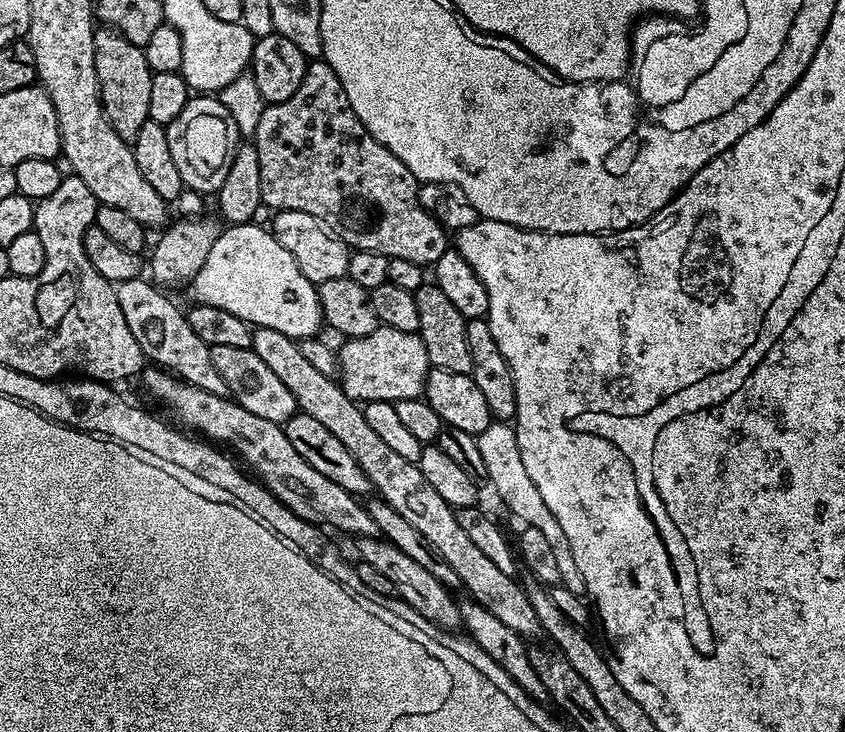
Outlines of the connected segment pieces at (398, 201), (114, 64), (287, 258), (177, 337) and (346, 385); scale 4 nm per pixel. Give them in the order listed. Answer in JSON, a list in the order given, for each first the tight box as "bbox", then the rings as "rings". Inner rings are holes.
[{"bbox":[254,58,449,266],"rings":[[[322,58],[313,59],[309,63],[306,74],[302,78],[302,86],[298,86],[298,90],[294,90],[294,94],[290,98],[286,98],[286,102],[269,104],[265,107],[264,113],[258,121],[254,143],[258,152],[261,171],[261,198],[265,209],[272,208],[271,210],[281,212],[302,210],[306,214],[314,214],[314,218],[323,222],[339,240],[345,240],[349,249],[378,250],[378,254],[386,254],[389,258],[406,258],[406,262],[414,262],[421,266],[434,266],[438,262],[438,258],[442,258],[442,254],[449,251],[449,233],[420,204],[420,189],[416,176],[410,174],[407,166],[390,150],[386,150],[386,146],[379,144],[366,130],[366,126],[358,118],[358,114],[354,114],[354,110],[350,106],[350,98],[346,98],[346,90],[342,90],[342,82],[338,82],[338,74],[334,74],[334,70]]]},{"bbox":[94,27,153,142],"rings":[[[97,27],[94,31],[94,46],[94,70],[104,117],[110,122],[118,138],[131,142],[149,119],[150,82],[153,72],[148,69],[144,49],[122,38],[122,34],[118,34],[113,28]]]},{"bbox":[190,222,322,342],"rings":[[[256,222],[234,224],[225,227],[220,237],[214,242],[210,254],[206,257],[206,266],[198,270],[198,274],[190,282],[192,300],[197,304],[218,306],[218,310],[230,310],[230,314],[238,314],[248,324],[256,328],[278,330],[278,334],[286,334],[297,342],[315,337],[322,328],[320,315],[320,294],[317,285],[311,284],[298,270],[298,262],[294,262],[294,254],[278,242],[267,227],[259,228]]]},{"bbox":[115,278,228,396],"rings":[[[137,278],[115,285],[118,306],[122,306],[122,314],[126,318],[126,326],[130,326],[130,334],[138,338],[138,346],[142,354],[155,367],[179,376],[187,384],[198,386],[210,394],[228,396],[226,382],[214,370],[214,362],[210,362],[210,348],[194,330],[190,330],[187,315],[165,294],[151,279]]]},{"bbox":[338,328,430,400],"rings":[[[375,328],[365,336],[353,336],[338,348],[338,383],[351,400],[421,399],[430,367],[422,338],[406,330]]]}]

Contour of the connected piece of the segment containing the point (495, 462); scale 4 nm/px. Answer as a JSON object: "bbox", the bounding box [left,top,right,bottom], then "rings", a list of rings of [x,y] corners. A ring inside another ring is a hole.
{"bbox":[476,422,585,597],"rings":[[[493,422],[482,430],[482,434],[476,437],[478,450],[482,454],[482,462],[486,462],[487,483],[504,499],[504,504],[522,520],[525,525],[534,527],[550,547],[554,550],[554,559],[558,562],[559,573],[561,574],[560,584],[574,594],[583,597],[585,595],[582,574],[578,574],[578,566],[574,562],[574,554],[570,554],[570,542],[566,542],[566,534],[562,534],[562,526],[558,526],[558,518],[550,514],[546,502],[542,502],[542,494],[538,494],[538,486],[526,474],[526,466],[522,466],[522,454],[518,454],[518,438],[516,429],[508,422]]]}

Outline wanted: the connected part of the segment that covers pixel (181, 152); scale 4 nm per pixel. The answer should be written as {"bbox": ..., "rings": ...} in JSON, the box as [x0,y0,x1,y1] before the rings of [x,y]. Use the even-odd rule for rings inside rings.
{"bbox":[167,94,237,194],"rings":[[[196,94],[188,101],[188,105],[167,126],[168,141],[170,142],[170,154],[178,165],[178,174],[182,174],[182,182],[185,188],[192,188],[203,194],[216,194],[222,186],[222,182],[229,173],[230,160],[233,156],[234,141],[232,136],[237,135],[234,118],[230,116],[229,110],[222,104],[219,98],[212,94]]]}

